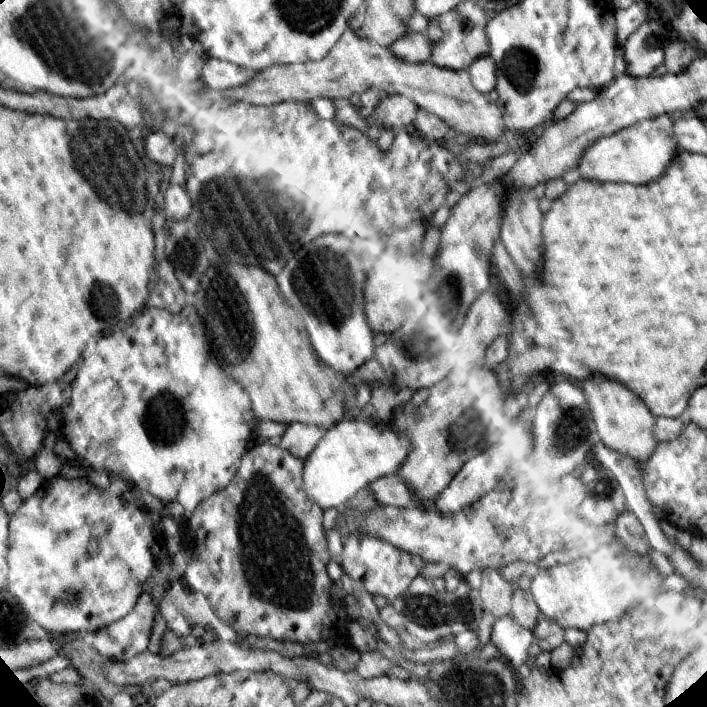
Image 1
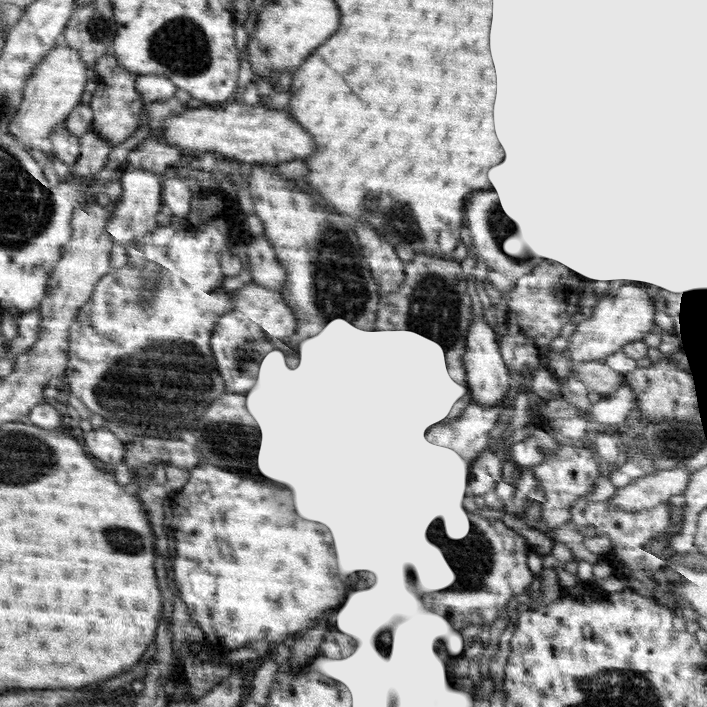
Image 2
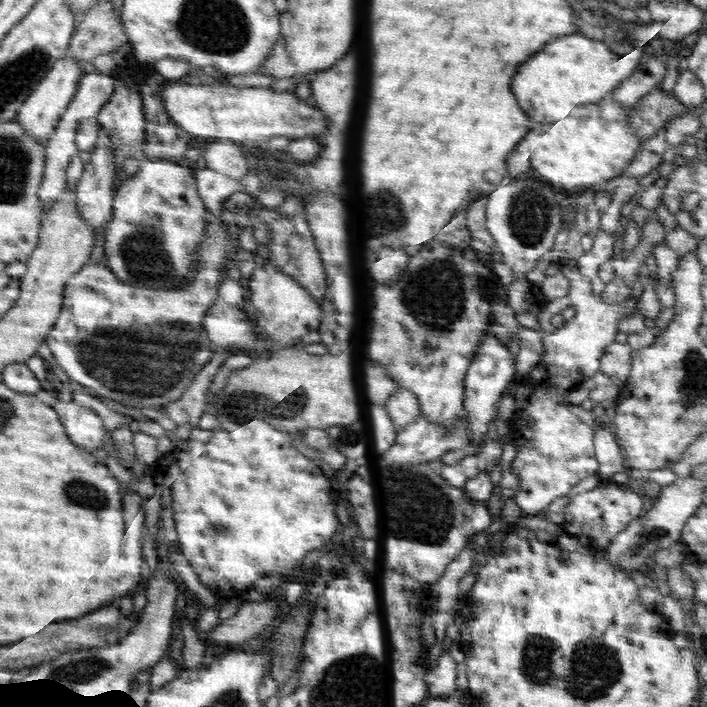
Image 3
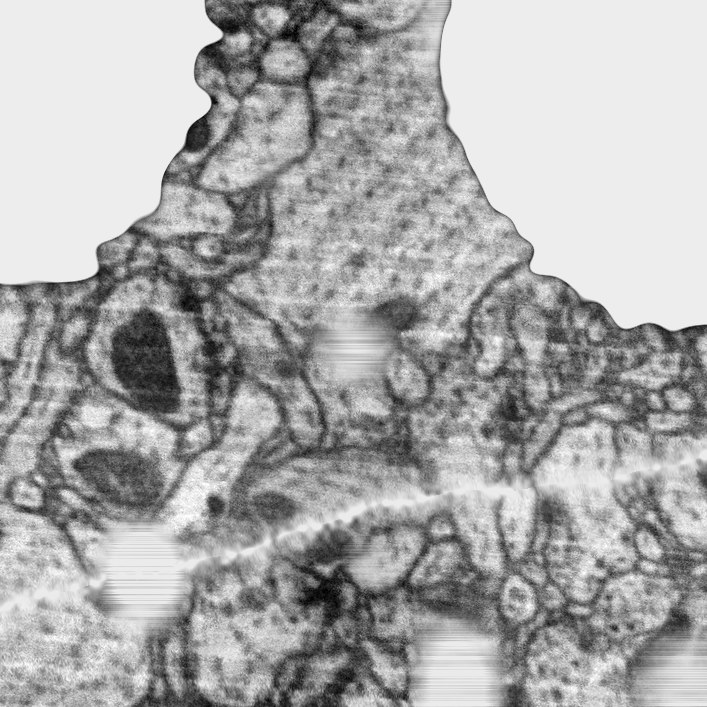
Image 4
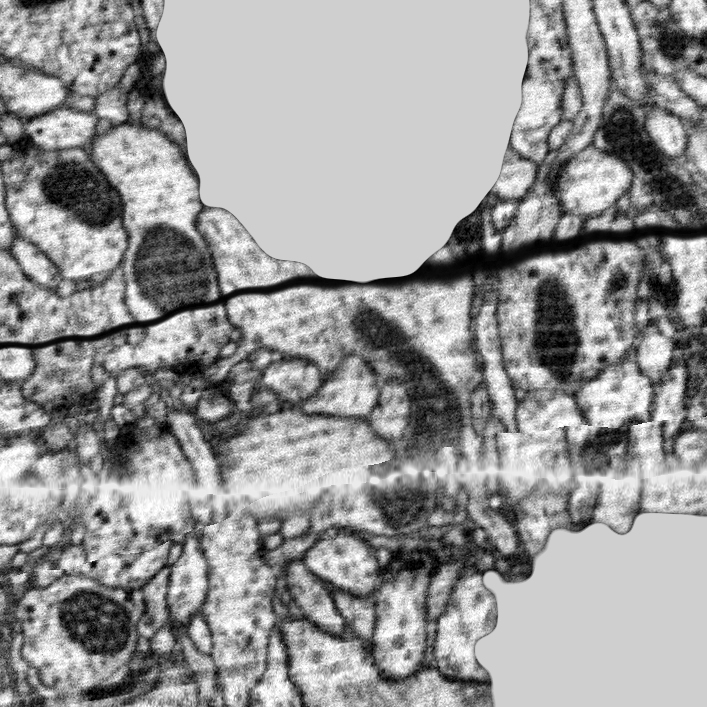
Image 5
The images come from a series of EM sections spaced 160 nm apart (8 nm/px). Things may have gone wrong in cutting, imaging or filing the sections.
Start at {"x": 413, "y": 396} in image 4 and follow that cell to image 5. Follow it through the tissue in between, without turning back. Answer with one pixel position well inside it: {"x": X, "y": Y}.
{"x": 289, "y": 379}

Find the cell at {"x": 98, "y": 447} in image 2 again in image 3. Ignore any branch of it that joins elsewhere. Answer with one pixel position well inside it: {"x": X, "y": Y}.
{"x": 86, "y": 430}

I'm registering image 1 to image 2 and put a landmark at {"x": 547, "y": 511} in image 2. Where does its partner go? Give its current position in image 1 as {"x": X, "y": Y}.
{"x": 359, "y": 615}

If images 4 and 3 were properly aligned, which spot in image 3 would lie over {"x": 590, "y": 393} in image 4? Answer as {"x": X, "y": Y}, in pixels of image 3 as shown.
{"x": 580, "y": 305}

